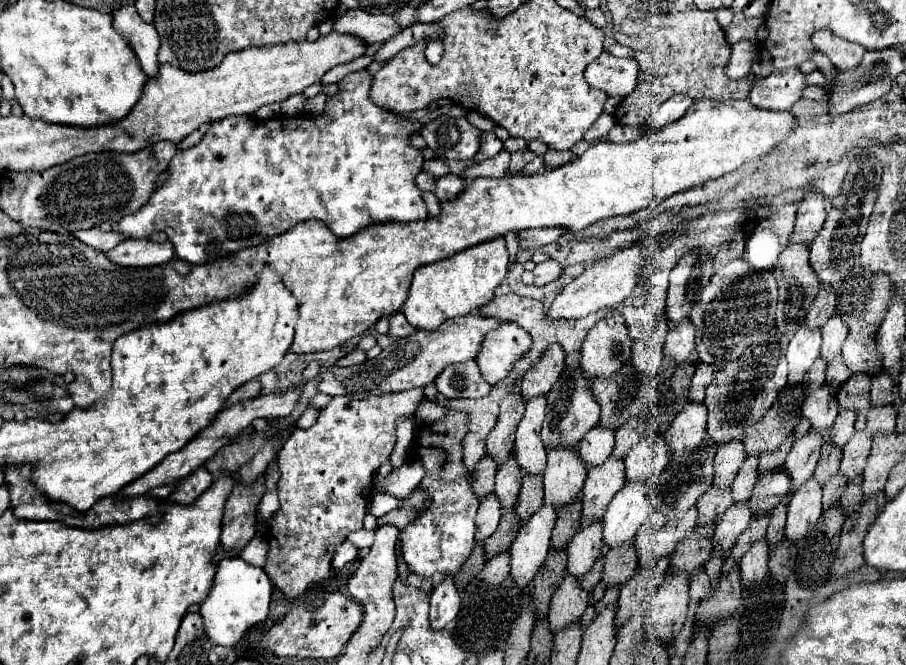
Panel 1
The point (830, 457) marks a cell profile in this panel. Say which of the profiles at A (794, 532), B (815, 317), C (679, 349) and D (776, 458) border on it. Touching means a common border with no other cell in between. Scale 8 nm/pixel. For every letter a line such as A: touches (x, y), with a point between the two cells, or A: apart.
A: touches (817, 480)
B: apart
C: apart
D: apart

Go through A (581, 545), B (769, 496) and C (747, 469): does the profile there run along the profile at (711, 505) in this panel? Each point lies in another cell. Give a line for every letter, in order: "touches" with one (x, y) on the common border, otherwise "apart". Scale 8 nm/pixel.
A: apart
B: apart
C: touches (731, 494)

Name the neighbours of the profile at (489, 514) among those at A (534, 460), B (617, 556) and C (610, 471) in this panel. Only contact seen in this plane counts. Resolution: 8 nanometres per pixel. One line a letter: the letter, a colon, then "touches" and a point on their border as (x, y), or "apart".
A: apart
B: apart
C: apart

